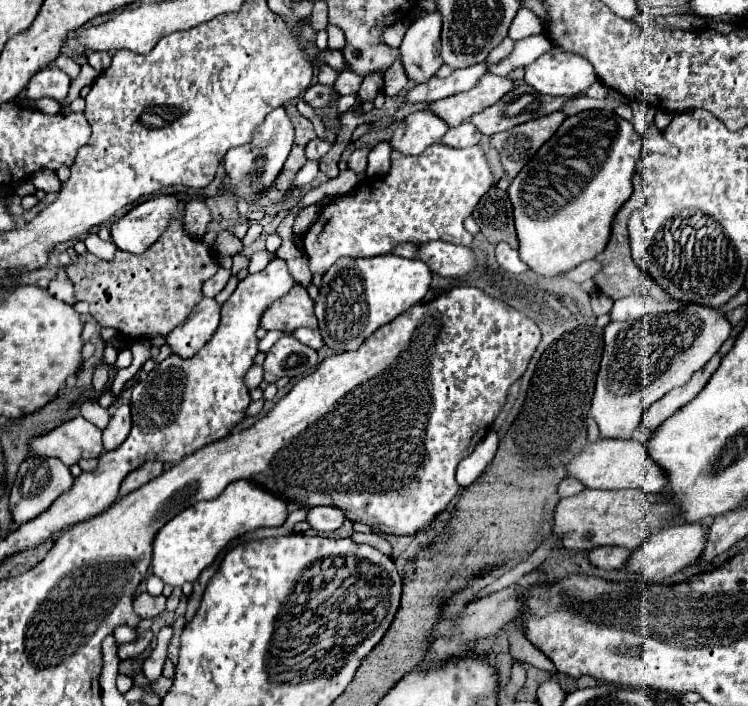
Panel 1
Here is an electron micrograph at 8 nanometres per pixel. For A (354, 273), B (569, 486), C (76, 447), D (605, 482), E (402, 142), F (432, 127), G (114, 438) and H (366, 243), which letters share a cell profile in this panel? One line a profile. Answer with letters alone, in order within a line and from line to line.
A
B
C
D
E F
G
H

